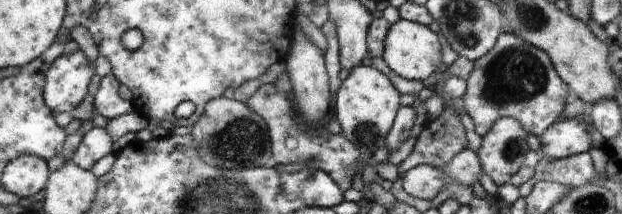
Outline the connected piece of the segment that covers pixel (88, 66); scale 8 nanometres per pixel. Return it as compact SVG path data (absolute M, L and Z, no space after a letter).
M78 50L60 57L52 67L45 87L47 105L54 112L72 114L90 93L90 83L96 76L95 63Z

